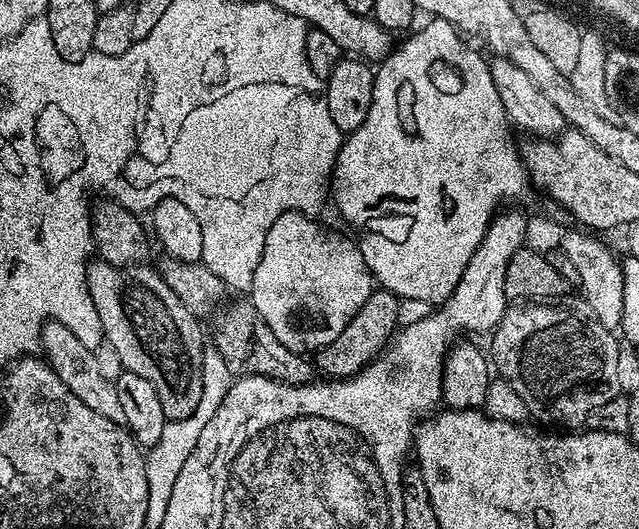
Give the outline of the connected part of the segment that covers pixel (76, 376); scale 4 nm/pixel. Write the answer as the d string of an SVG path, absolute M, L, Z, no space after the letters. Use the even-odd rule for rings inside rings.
M46 321L41 328L41 351L46 362L67 388L93 411L117 424L124 424L123 406L119 403L116 382L107 377L97 353L85 347L69 327L58 321Z

